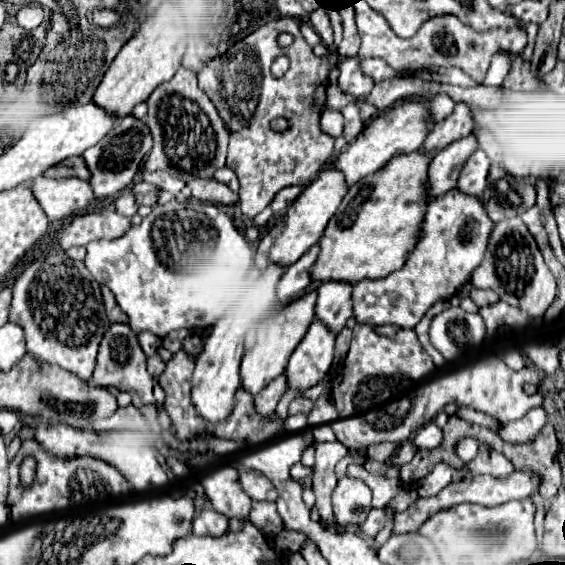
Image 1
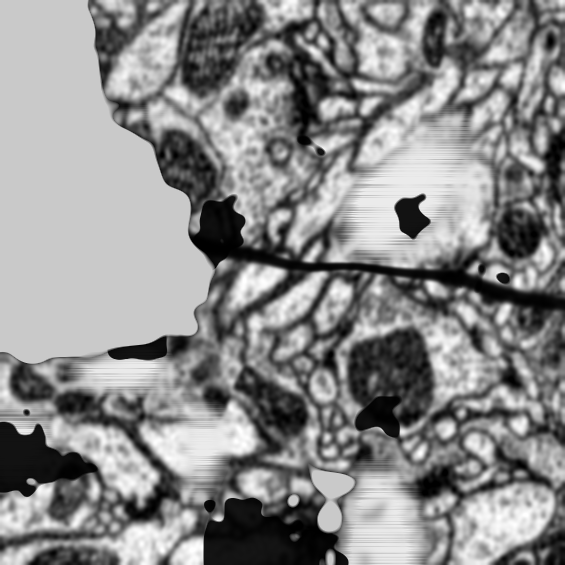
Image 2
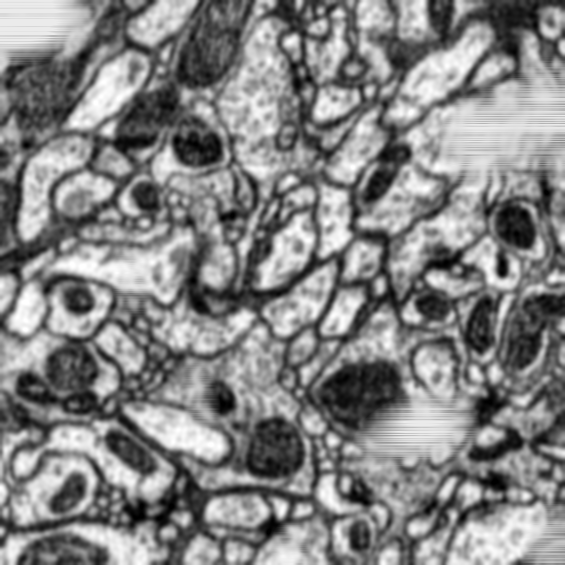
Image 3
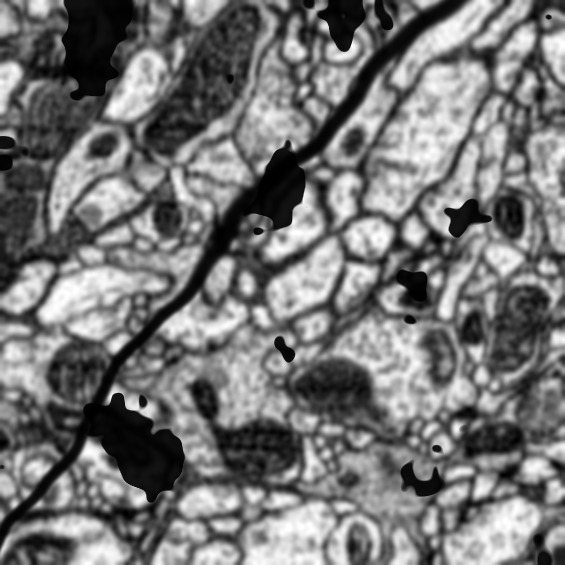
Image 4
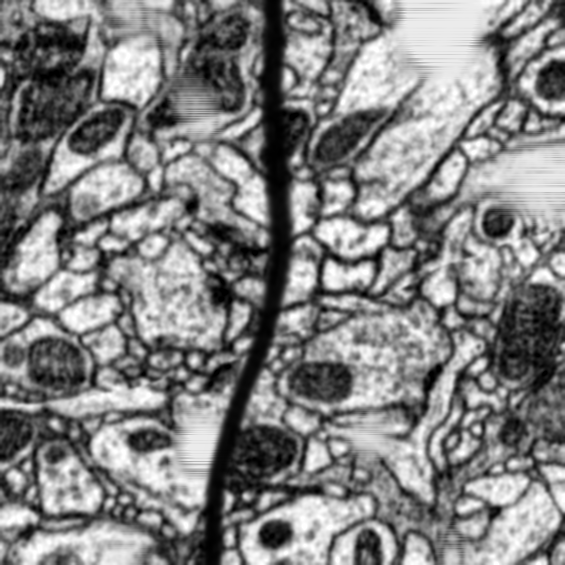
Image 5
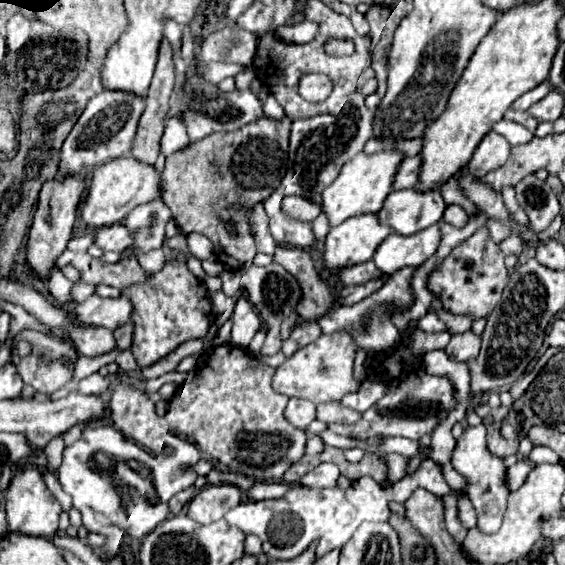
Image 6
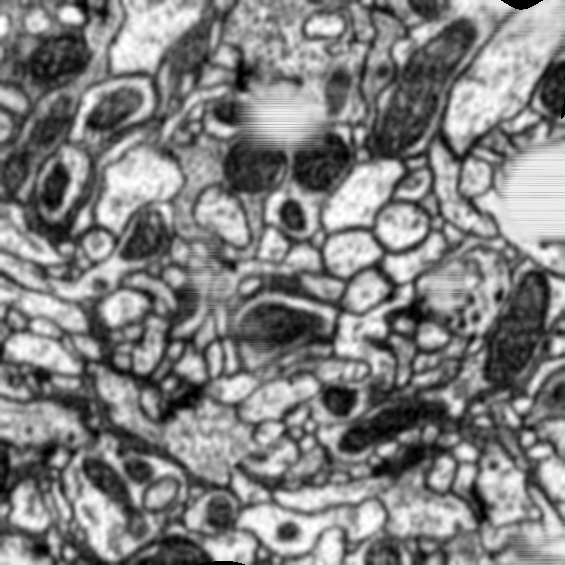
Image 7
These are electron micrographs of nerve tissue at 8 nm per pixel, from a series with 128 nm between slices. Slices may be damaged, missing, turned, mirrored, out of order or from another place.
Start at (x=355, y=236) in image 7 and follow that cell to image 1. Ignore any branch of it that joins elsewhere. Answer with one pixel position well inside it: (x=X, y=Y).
(x=278, y=334)

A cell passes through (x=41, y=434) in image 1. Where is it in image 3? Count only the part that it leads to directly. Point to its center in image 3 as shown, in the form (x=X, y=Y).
(x=125, y=461)

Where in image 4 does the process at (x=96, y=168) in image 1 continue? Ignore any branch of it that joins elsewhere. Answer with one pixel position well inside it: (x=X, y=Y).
(x=206, y=102)

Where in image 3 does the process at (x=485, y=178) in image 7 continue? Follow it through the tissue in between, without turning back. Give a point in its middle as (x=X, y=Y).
(x=439, y=239)

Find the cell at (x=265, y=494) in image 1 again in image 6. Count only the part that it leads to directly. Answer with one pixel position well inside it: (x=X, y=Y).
(x=211, y=504)

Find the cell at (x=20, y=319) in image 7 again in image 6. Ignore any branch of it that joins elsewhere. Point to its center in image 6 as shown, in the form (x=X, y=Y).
(x=41, y=371)

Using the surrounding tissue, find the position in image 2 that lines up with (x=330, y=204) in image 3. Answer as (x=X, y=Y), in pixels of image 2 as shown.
(x=321, y=229)

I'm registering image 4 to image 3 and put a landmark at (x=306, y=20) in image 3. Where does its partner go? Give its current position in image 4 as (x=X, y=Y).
(x=321, y=32)

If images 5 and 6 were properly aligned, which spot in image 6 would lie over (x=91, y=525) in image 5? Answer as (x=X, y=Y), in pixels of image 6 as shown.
(x=57, y=542)

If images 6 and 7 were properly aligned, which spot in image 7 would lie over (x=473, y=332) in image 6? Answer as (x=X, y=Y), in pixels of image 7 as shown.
(x=477, y=334)

